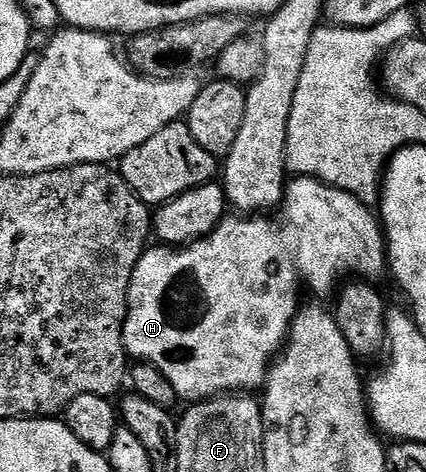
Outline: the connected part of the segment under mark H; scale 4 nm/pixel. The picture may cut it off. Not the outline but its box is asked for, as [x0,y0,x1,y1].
[122,176,388,403]

